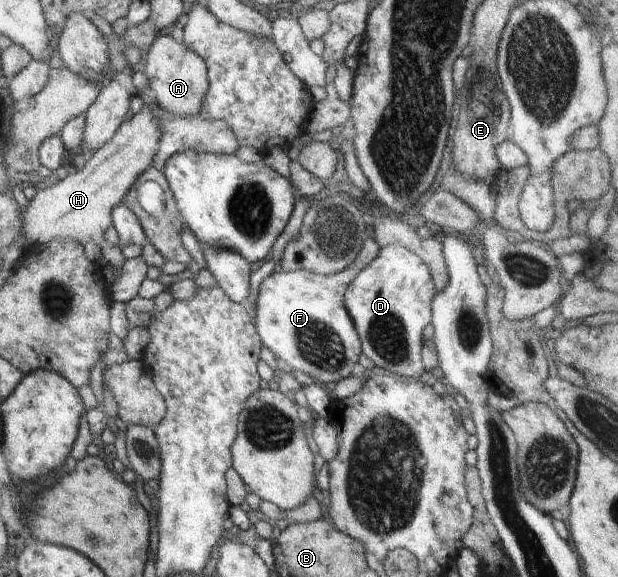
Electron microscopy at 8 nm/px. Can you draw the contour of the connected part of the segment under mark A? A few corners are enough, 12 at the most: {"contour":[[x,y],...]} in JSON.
{"contour":[[159,33],[143,72],[172,117],[199,113],[209,79],[194,50]]}

